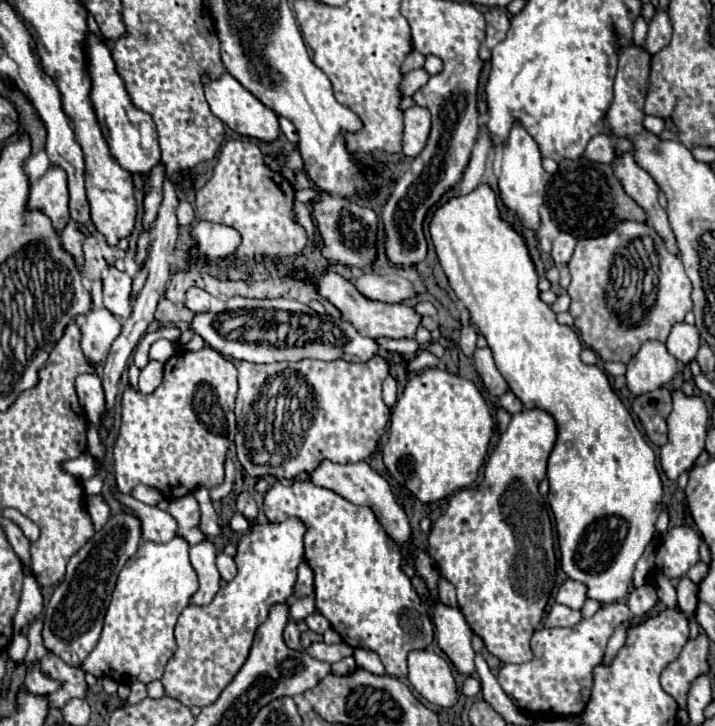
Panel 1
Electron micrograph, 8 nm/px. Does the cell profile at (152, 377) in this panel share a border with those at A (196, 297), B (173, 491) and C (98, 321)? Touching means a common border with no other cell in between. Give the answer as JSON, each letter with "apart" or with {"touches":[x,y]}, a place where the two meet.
{"A":"apart","B":{"touches":[156,387]},"C":"apart"}

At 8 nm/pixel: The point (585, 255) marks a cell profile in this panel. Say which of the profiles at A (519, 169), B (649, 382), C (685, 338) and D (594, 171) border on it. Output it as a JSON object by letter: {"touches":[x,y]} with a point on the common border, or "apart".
{"A":"apart","B":{"touches":[642,344]},"C":{"touches":[671,328]},"D":{"touches":[613,228]}}

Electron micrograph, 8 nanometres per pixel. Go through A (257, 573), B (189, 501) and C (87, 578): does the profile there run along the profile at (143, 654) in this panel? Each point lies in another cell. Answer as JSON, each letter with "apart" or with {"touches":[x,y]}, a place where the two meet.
{"A":{"touches":[175,642]},"B":{"touches":[183,538]},"C":{"touches":[109,604]}}

